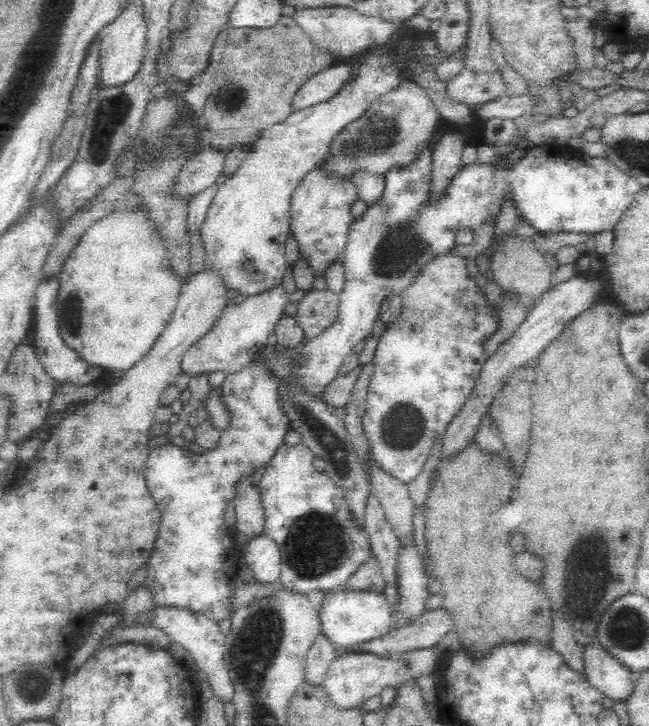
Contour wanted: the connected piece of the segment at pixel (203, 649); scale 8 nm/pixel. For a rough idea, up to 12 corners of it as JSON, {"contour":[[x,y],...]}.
{"contour":[[157,607],[155,626],[192,654],[214,696],[232,703],[218,623]]}

